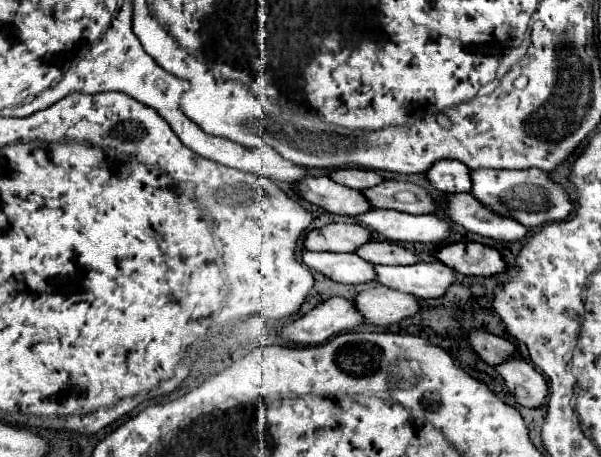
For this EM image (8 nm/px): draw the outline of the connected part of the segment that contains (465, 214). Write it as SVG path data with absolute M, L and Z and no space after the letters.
M450 194L448 196L448 220L464 226L470 232L488 238L510 238L508 242L520 242L528 238L530 228L520 222L512 222L510 216L502 216L484 206L472 194Z

